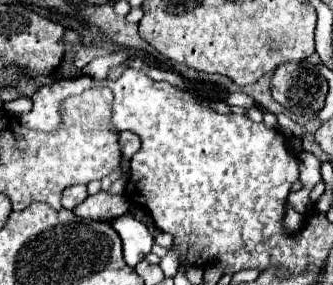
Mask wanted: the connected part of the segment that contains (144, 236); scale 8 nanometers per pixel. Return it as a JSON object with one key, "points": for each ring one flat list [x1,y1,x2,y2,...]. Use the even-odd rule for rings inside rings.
{"points":[[125,213,113,221,113,229,123,241,123,259,129,267,135,267,153,247,153,235,145,223,137,221,133,215]]}

